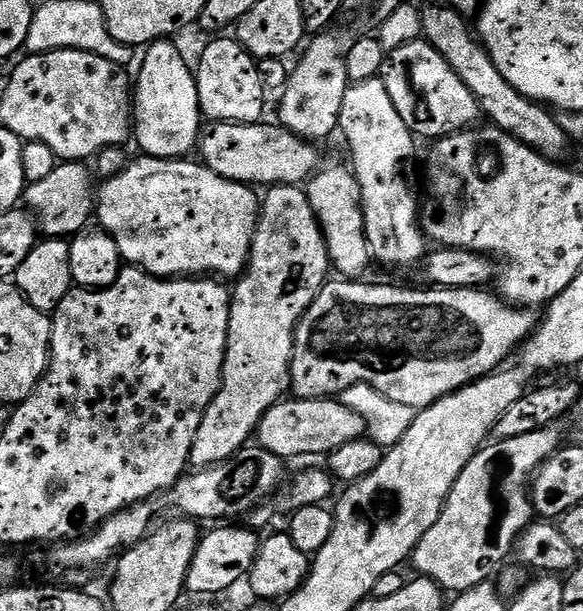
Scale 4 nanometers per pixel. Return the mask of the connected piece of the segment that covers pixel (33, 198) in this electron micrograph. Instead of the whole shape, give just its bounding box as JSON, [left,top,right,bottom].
[25,161,97,239]

